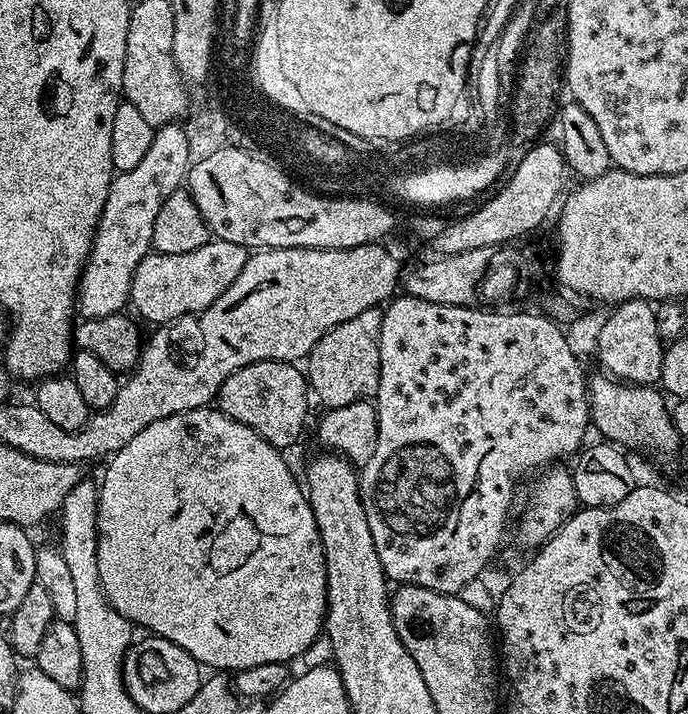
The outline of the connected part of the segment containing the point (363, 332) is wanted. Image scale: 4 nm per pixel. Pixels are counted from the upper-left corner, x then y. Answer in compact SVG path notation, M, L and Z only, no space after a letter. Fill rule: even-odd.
M379 307L362 310L334 330L322 334L306 358L306 379L311 395L324 403L325 409L350 406L350 402L375 397L380 377L380 335L383 311Z

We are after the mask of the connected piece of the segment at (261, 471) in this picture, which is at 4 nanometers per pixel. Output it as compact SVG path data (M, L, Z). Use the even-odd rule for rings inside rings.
M209 406L207 408L199 408L198 410L190 410L182 414L174 414L170 418L158 418L158 422L150 422L150 426L146 426L146 430L134 434L134 438L130 438L130 442L126 442L126 446L122 450L118 450L107 461L108 469L104 472L104 481L99 481L100 501L98 502L98 578L102 582L102 590L106 594L106 598L114 606L114 610L118 610L118 614L122 614L131 620L133 625L140 624L149 633L169 639L170 642L176 643L186 650L186 653L192 655L197 662L208 670L223 670L228 674L235 674L246 670L250 666L266 666L266 662L292 662L292 659L303 657L305 650L322 636L322 629L326 624L326 613L328 610L328 571L324 565L324 551L322 550L322 542L320 535L316 529L316 519L314 518L314 510L310 506L305 489L298 481L292 477L292 472L288 469L288 464L284 461L285 453L281 449L276 448L270 442L266 442L266 438L262 438L254 430L250 430L250 426L242 426L242 422L234 422L234 418L230 418L219 407Z

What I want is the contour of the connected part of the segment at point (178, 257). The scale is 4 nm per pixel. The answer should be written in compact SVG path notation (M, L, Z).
M215 238L184 254L149 251L142 262L138 262L138 270L134 270L131 307L136 307L135 315L141 321L149 320L152 326L169 324L183 316L204 312L212 305L214 298L218 298L218 294L222 294L222 290L226 290L238 274L242 274L242 266L246 266L249 255L249 249L238 246L238 242Z

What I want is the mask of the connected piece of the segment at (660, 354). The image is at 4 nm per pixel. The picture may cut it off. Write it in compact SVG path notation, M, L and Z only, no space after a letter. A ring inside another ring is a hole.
M627 300L615 305L596 336L596 356L605 373L629 386L656 386L662 374L665 341L658 334L656 309L646 300Z

